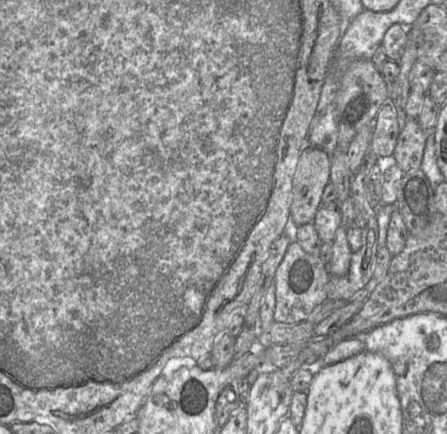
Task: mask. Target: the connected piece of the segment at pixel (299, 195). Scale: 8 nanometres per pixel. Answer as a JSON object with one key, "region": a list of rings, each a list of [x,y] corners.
{"region":[[[306,147],[297,162],[292,182],[292,199],[290,204],[290,222],[299,227],[313,223],[325,186],[330,182],[330,157],[322,150]]]}

